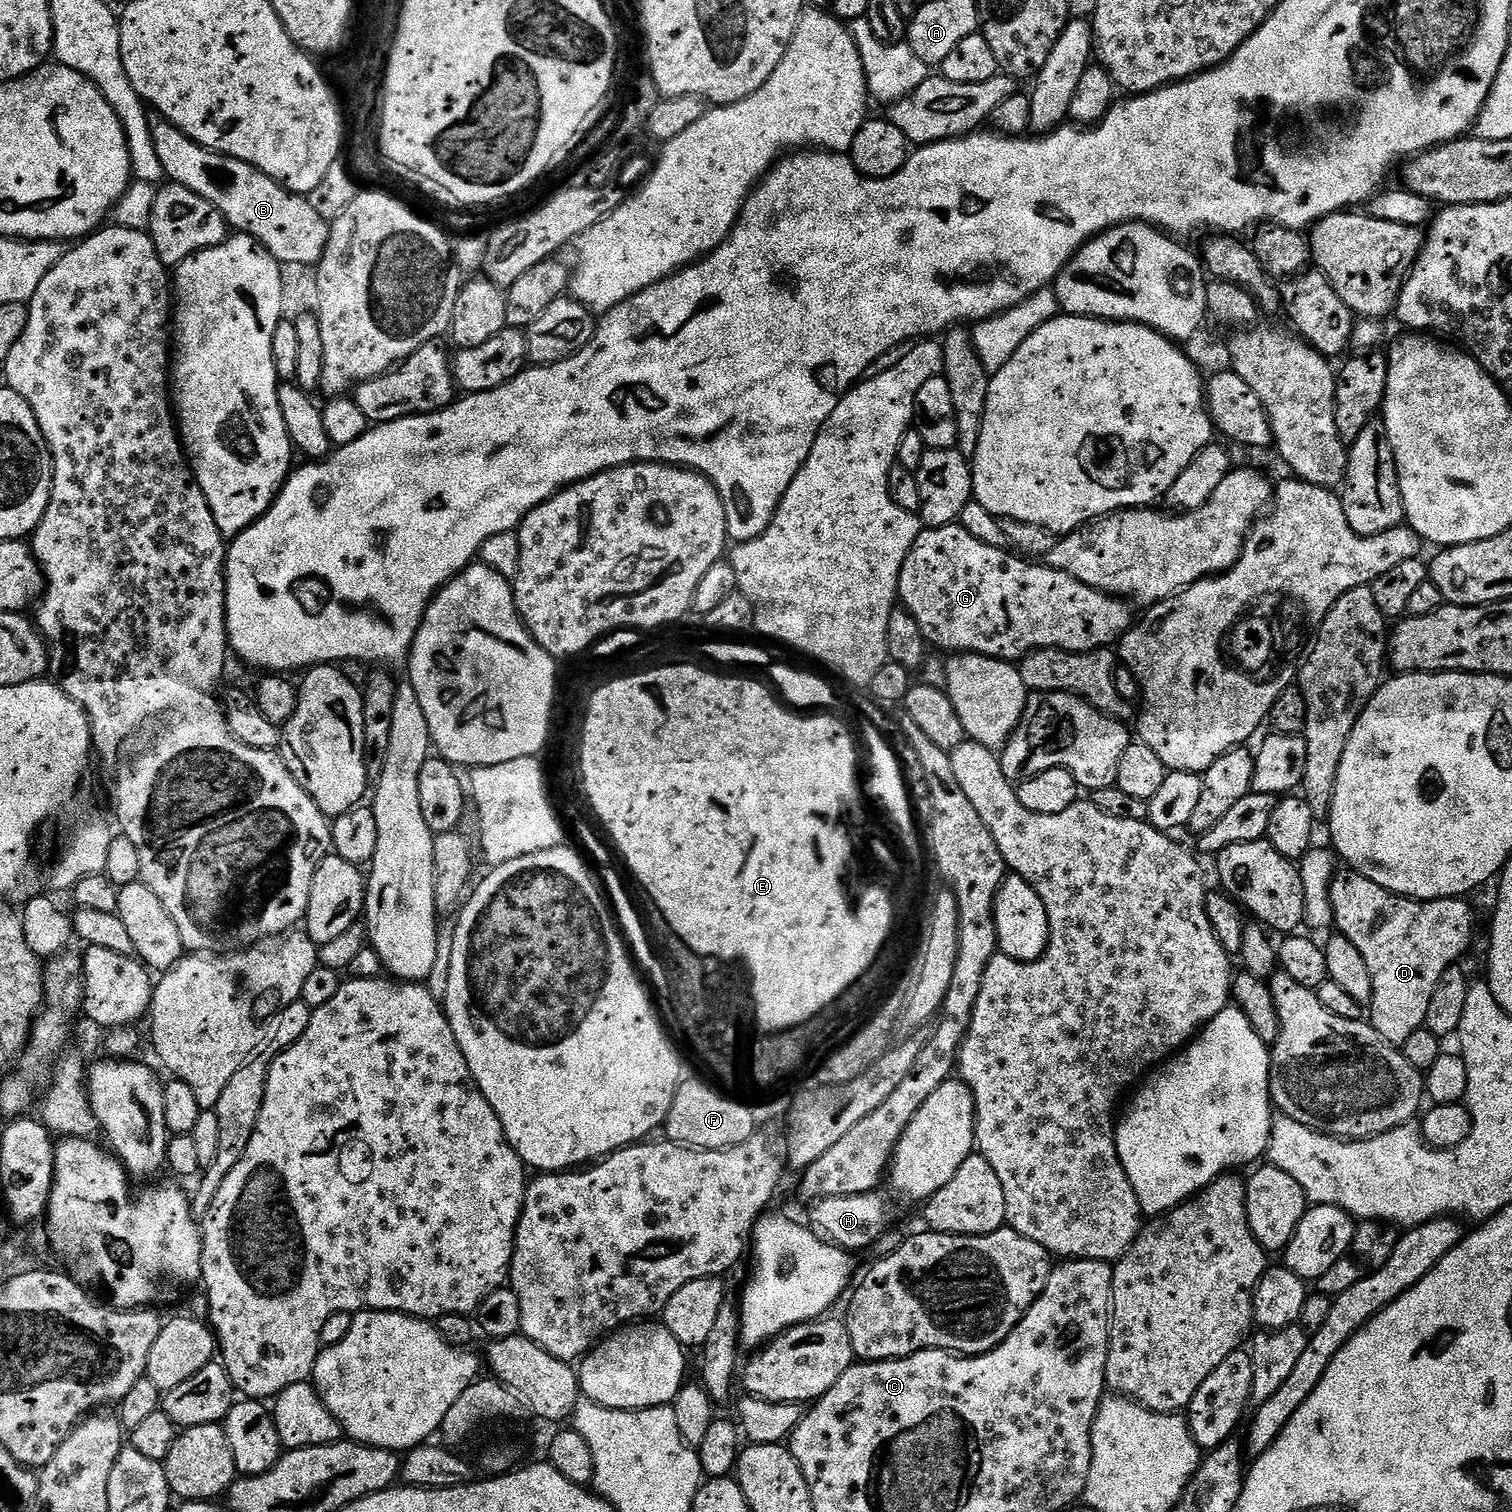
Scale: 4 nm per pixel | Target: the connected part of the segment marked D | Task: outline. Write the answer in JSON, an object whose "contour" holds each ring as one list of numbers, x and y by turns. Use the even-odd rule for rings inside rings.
{"contour":[[1340,870,1332,877,1330,902,1335,931,1358,946,1358,954,1370,970,1374,986,1371,1025,1388,1044,1402,1046,1414,1030,1424,1027,1430,998,1434,998,1442,974,1460,962,1472,944,1476,920,1469,901,1411,900,1370,882,1361,872]]}

